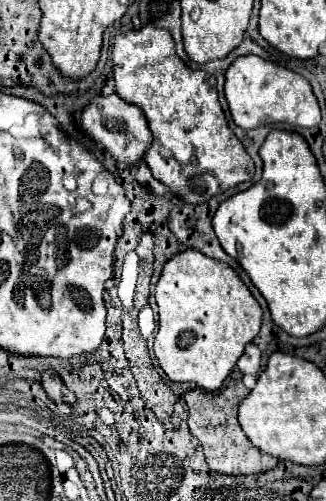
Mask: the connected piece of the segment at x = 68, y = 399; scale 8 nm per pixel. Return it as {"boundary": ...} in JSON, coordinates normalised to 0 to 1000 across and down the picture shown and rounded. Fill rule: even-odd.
{"boundary":[[[160,739],[129,743],[123,766],[129,766],[135,782],[147,786],[147,794],[160,802],[172,802],[172,806],[178,802],[202,802],[202,806],[227,806],[233,802],[233,790],[190,766],[190,758],[184,758],[184,750],[172,743],[160,743]]]}

